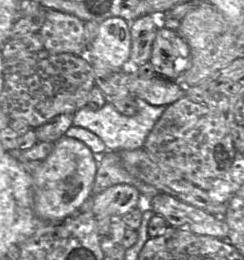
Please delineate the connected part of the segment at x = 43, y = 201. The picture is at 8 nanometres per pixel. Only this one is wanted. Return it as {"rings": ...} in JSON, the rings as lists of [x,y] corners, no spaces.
{"rings":[[[66,135],[61,137],[32,174],[35,215],[50,223],[58,223],[75,215],[92,195],[98,161],[99,156],[95,156],[83,142]]]}

